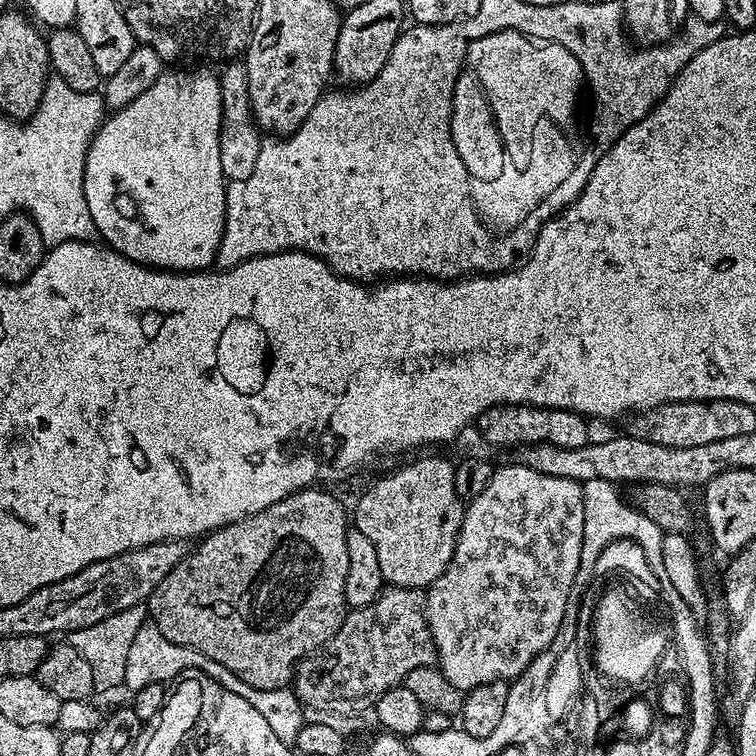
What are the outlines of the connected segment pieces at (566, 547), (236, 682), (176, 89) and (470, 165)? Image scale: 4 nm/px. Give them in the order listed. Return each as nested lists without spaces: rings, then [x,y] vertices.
[[[509,462],[505,468],[497,467],[493,471],[490,482],[486,482],[486,490],[482,490],[482,494],[467,501],[454,554],[444,573],[427,588],[424,596],[424,617],[428,619],[428,629],[434,638],[438,667],[446,674],[446,678],[450,678],[450,682],[454,682],[454,686],[460,688],[461,692],[469,692],[474,684],[485,684],[495,680],[509,682],[515,680],[538,654],[553,645],[554,634],[558,634],[562,626],[567,599],[570,597],[571,586],[574,584],[582,554],[583,490],[581,485],[579,480],[554,478],[550,474],[542,474],[538,470],[530,470],[521,464]]]
[[[146,622],[140,627],[133,644],[130,645],[130,655],[126,657],[123,687],[137,692],[142,690],[142,686],[175,681],[187,674],[191,668],[205,672],[207,676],[214,678],[214,682],[226,686],[226,690],[234,694],[242,694],[242,698],[246,698],[246,702],[250,702],[250,706],[254,706],[254,710],[258,710],[258,714],[266,718],[270,730],[274,730],[275,736],[280,741],[289,746],[295,745],[298,730],[302,730],[302,726],[306,723],[306,709],[291,687],[258,690],[258,686],[250,686],[250,682],[242,682],[242,678],[230,674],[226,666],[214,662],[214,658],[206,658],[206,654],[198,654],[198,650],[190,650],[190,646],[178,646],[178,642],[170,642],[170,638],[166,638],[151,622]]]
[[[165,71],[134,102],[125,108],[115,109],[101,123],[99,132],[92,139],[92,144],[86,154],[86,170],[84,171],[84,189],[86,190],[86,206],[90,206],[90,214],[94,218],[99,239],[107,247],[122,253],[139,264],[146,264],[149,268],[158,268],[169,272],[199,272],[208,270],[215,265],[216,251],[222,242],[224,233],[224,219],[226,218],[226,181],[222,174],[222,158],[218,154],[220,141],[220,127],[222,126],[222,90],[220,77],[208,72],[171,72]]]
[[[468,70],[460,73],[455,80],[454,94],[451,96],[450,130],[455,149],[471,179],[494,181],[505,175],[507,156],[492,108],[476,76]]]

